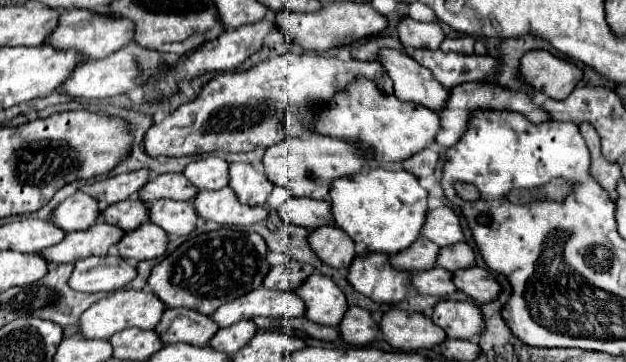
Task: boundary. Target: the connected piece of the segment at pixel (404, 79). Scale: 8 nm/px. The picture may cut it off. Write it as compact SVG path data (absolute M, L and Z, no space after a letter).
M380 49L378 63L386 69L388 77L394 81L394 93L402 101L412 101L426 105L428 109L438 109L446 101L448 91L434 81L434 75L418 65L410 55L398 49Z

